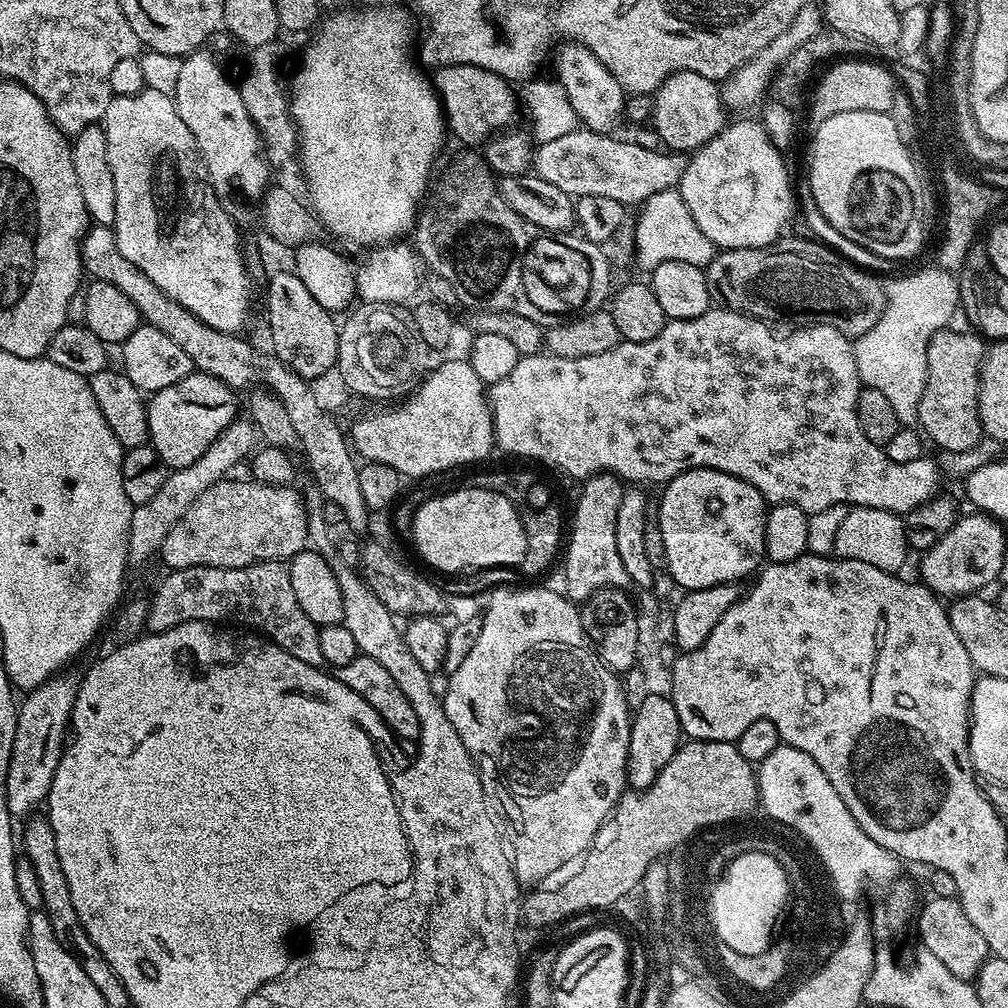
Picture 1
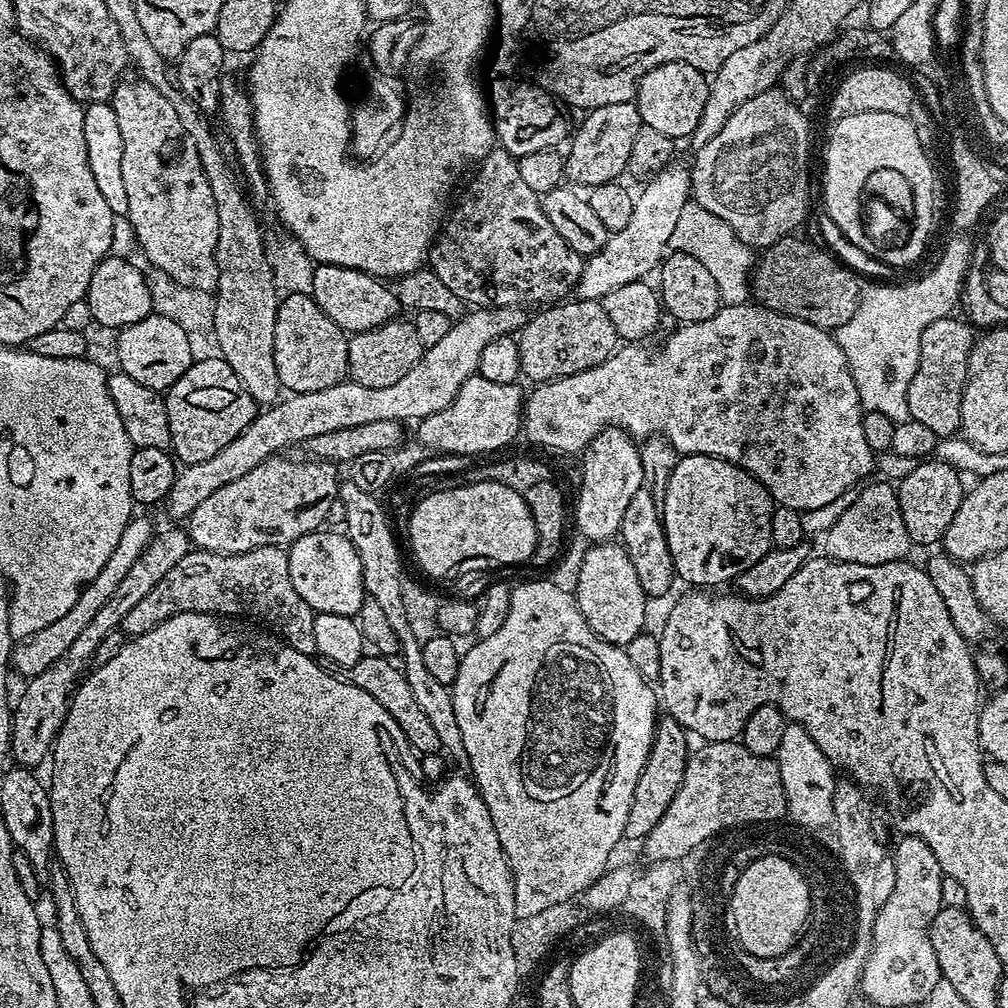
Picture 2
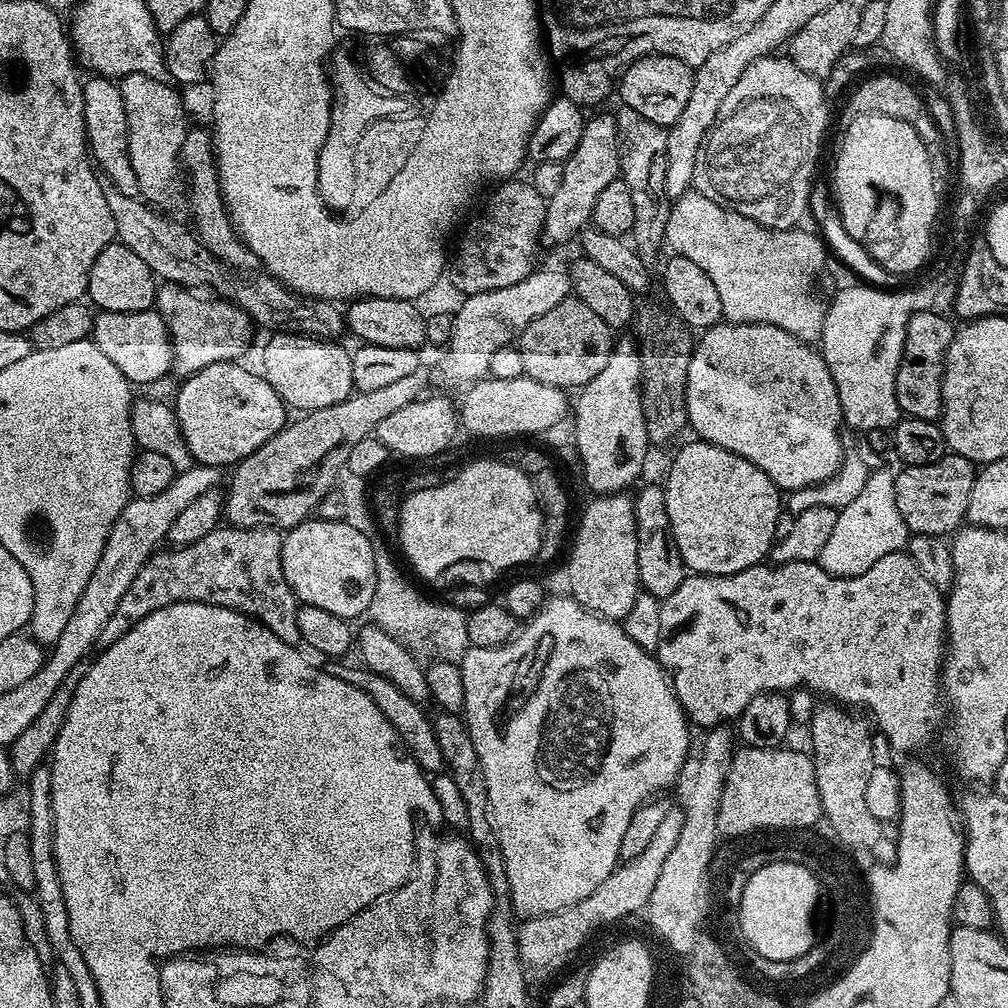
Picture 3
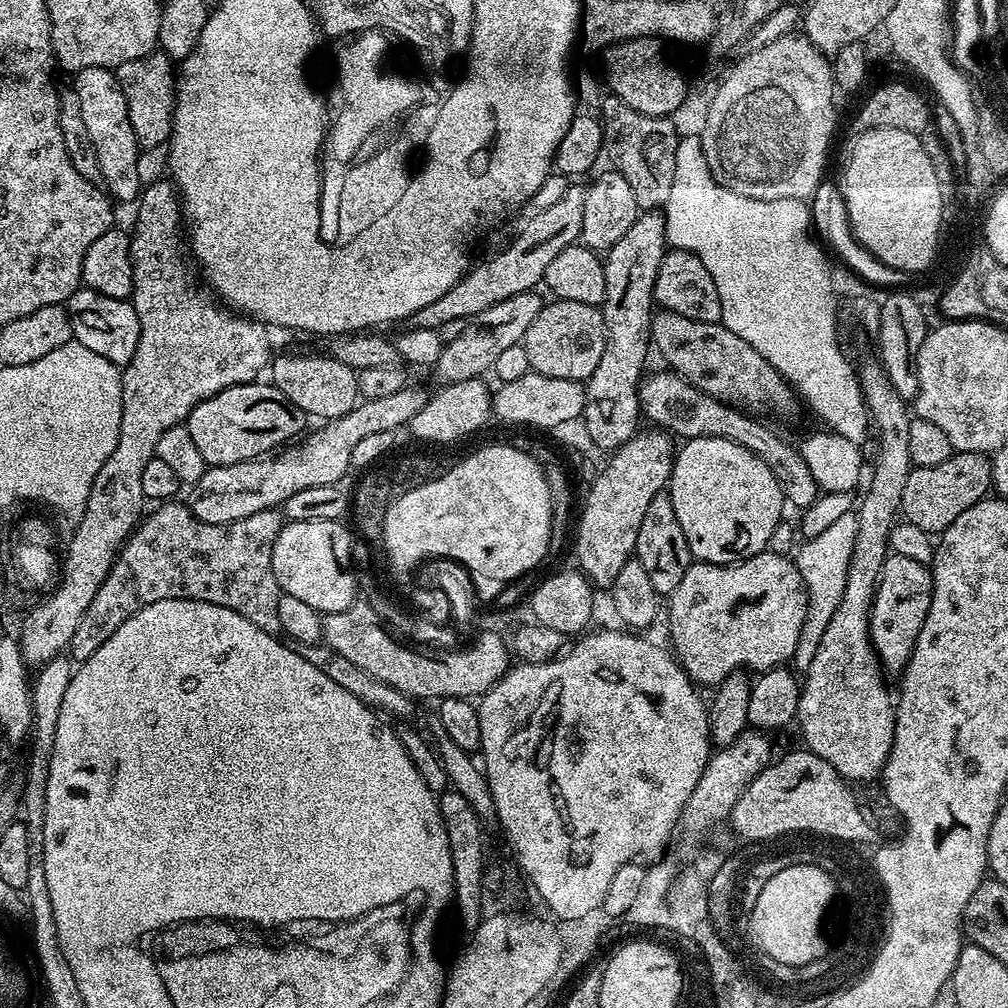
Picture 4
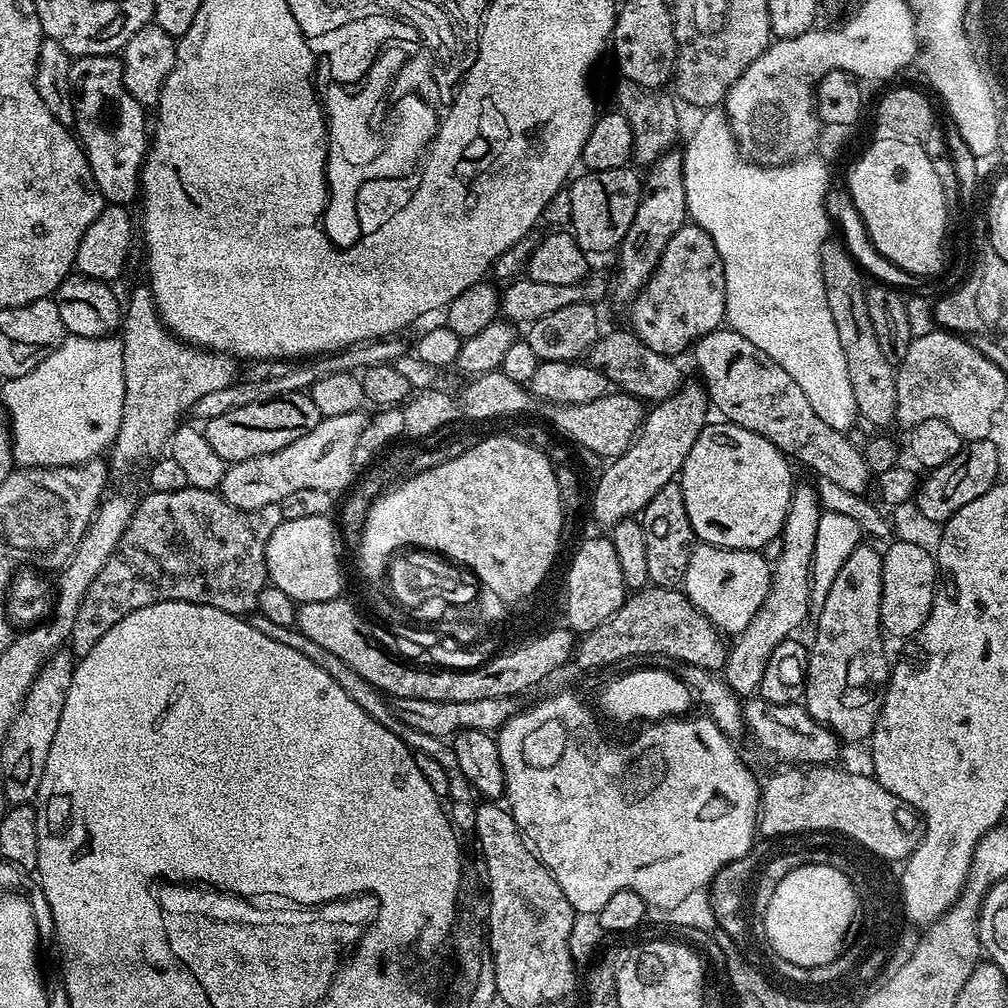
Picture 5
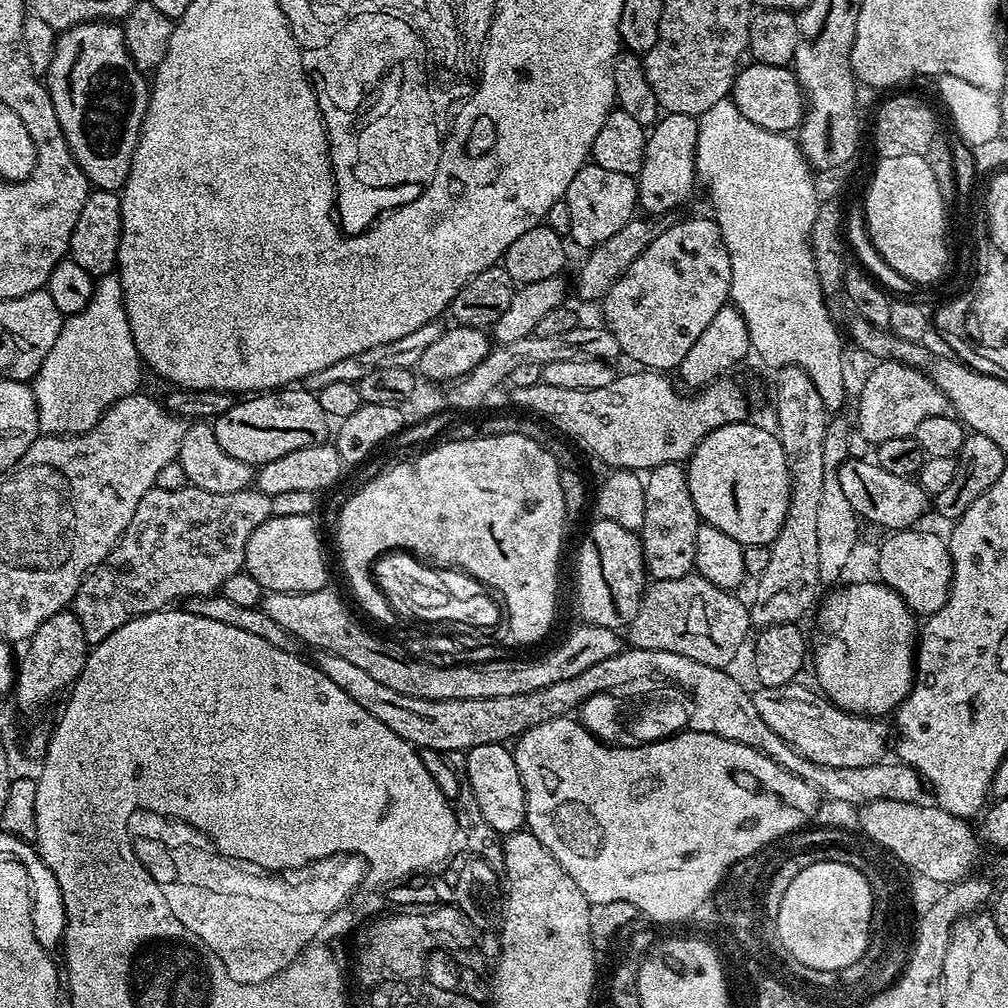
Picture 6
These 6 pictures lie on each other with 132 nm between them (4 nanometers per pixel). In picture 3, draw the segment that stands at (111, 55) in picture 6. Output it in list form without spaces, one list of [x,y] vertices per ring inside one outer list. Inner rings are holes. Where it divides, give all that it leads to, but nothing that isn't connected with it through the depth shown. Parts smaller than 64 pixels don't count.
[[[92,74],[89,77],[89,80],[85,79],[83,81],[84,93],[82,94],[82,102],[84,103],[84,126],[91,159],[94,161],[95,167],[103,175],[108,176],[110,182],[114,182],[114,186],[118,186],[118,190],[122,190],[122,194],[140,196],[140,183],[134,174],[134,166],[130,166],[128,115],[126,114],[126,102],[122,102],[119,83],[115,79],[99,74]]]

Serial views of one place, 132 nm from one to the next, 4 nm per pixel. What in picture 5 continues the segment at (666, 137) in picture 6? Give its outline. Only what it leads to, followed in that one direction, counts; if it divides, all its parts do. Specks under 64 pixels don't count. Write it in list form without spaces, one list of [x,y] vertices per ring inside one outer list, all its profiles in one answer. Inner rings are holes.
[[[673,150],[666,153],[664,157],[657,160],[651,165],[646,172],[646,187],[642,192],[642,199],[638,210],[634,214],[634,222],[630,226],[630,230],[626,230],[626,238],[622,238],[618,249],[620,255],[620,269],[616,272],[616,280],[611,285],[610,292],[616,300],[624,306],[631,305],[636,299],[636,295],[644,289],[644,283],[651,278],[652,272],[658,266],[662,250],[666,250],[666,242],[670,242],[670,238],[674,238],[674,234],[678,234],[678,230],[689,219],[688,207],[686,206],[686,182],[684,181],[684,153],[680,150]]]

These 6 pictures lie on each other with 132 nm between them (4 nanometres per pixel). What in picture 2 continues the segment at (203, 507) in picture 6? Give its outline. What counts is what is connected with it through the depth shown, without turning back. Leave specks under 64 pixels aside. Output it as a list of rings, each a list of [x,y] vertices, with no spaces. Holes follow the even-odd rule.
[[[279,544],[258,546],[249,552],[233,552],[231,554],[199,550],[188,552],[186,558],[182,558],[182,562],[178,562],[178,566],[170,566],[170,570],[166,570],[166,578],[162,578],[162,582],[158,582],[158,586],[154,586],[154,590],[150,590],[150,594],[146,594],[146,598],[142,598],[142,602],[138,602],[138,606],[134,606],[134,610],[130,610],[130,614],[126,614],[126,618],[122,618],[119,631],[128,638],[141,636],[154,630],[154,626],[166,622],[166,618],[174,618],[178,614],[187,612],[210,612],[221,618],[257,616],[258,619],[272,624],[271,631],[294,650],[311,657],[317,655],[314,640],[316,613],[309,604],[302,602],[302,594],[298,594],[298,590],[294,590],[294,582],[290,582],[288,553]]]

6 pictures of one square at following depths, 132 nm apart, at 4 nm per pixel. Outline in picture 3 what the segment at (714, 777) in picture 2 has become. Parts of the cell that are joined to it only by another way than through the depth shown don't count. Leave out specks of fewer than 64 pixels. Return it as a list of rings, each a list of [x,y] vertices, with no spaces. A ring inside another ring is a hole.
[[[744,746],[735,753],[728,774],[732,780],[725,783],[724,812],[720,812],[720,828],[724,828],[724,832],[744,832],[744,828],[758,826],[821,823],[816,764],[807,751],[795,752],[788,747]]]

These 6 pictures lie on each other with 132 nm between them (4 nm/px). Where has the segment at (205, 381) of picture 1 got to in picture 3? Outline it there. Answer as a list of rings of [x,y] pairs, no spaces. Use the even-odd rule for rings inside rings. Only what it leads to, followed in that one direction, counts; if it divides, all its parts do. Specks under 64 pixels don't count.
[[[227,360],[216,362],[214,366],[206,366],[187,377],[181,383],[184,385],[176,392],[176,417],[182,426],[182,436],[186,438],[186,446],[195,463],[219,469],[223,469],[224,464],[235,466],[250,454],[254,454],[254,450],[258,450],[270,438],[274,438],[274,434],[282,431],[289,419],[289,409],[284,399],[274,390],[274,386],[270,386],[270,382],[266,382],[259,371],[251,372],[242,365],[243,363]]]

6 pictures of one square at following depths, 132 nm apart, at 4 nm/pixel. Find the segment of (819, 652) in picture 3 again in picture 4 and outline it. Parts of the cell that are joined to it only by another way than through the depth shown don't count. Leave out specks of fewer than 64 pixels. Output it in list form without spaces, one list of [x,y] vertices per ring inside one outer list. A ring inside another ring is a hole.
[[[769,550],[739,560],[736,564],[694,562],[686,574],[682,574],[682,582],[678,582],[666,600],[671,647],[676,659],[697,686],[717,686],[732,672],[747,670],[759,674],[787,665],[798,646],[798,634],[802,634],[807,609],[808,593],[804,591],[804,583],[795,563],[789,557],[779,556]],[[889,554],[880,571],[880,580],[876,583],[872,617],[868,623],[868,627],[872,629],[872,645],[876,648],[881,665],[889,673],[903,673],[914,650],[914,642],[918,642],[922,622],[926,622],[931,601],[932,574],[929,565],[914,562],[914,558]]]

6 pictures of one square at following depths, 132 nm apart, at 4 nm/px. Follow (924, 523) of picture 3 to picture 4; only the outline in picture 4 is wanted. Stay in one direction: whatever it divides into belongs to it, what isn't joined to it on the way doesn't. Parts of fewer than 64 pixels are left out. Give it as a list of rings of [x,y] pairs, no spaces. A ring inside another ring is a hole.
[[[953,451],[952,456],[946,458],[946,462],[938,462],[938,466],[913,467],[902,490],[900,512],[903,519],[914,526],[922,526],[929,534],[939,534],[946,531],[958,514],[985,499],[991,488],[992,461],[985,453]]]

